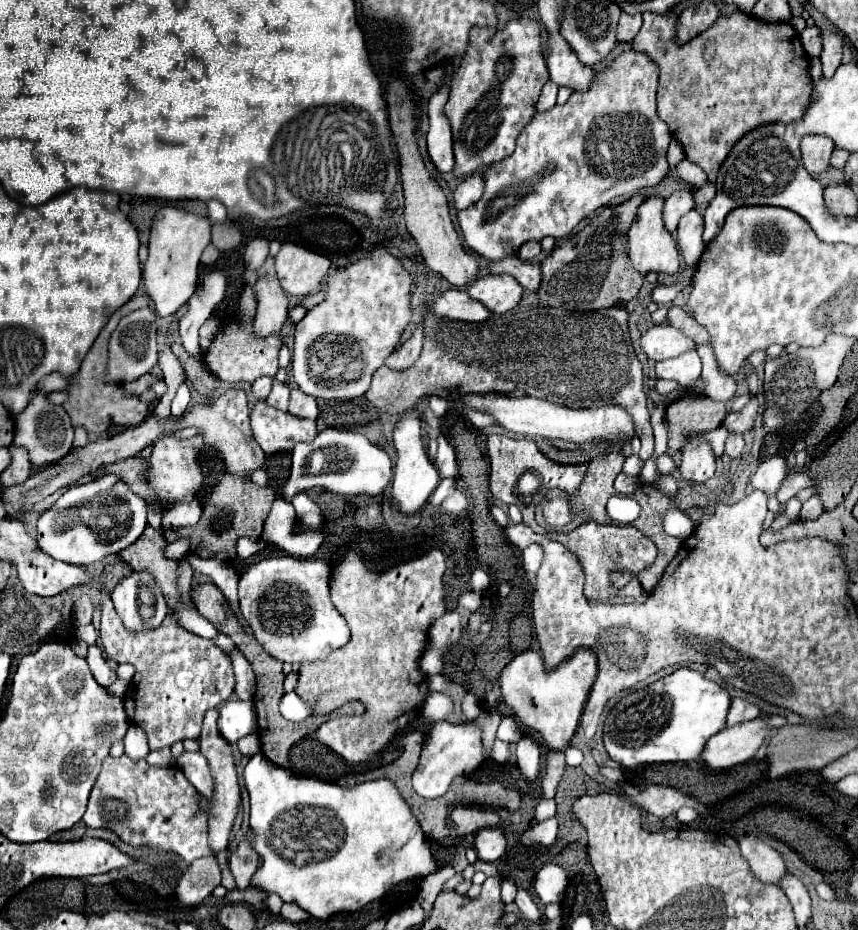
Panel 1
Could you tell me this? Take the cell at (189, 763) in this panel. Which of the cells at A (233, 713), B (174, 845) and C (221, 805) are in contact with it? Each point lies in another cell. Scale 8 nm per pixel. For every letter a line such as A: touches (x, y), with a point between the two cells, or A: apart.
A: apart
B: touches (187, 778)
C: touches (210, 772)

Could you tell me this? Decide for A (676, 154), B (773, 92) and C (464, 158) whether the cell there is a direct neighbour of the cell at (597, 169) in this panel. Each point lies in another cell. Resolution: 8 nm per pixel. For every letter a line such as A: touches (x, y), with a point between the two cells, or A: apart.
A: touches (666, 154)
B: touches (656, 89)
C: touches (525, 125)

